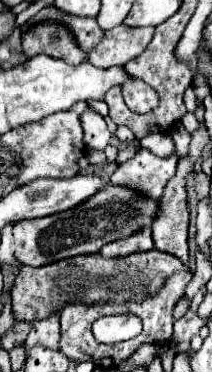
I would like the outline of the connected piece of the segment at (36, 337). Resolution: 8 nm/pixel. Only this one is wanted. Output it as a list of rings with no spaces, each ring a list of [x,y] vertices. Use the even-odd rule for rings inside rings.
[[[50,314],[42,320],[36,320],[32,324],[32,330],[26,338],[26,348],[30,350],[34,344],[42,344],[44,348],[52,348],[58,350],[58,330],[60,330],[60,322],[58,322],[60,314]]]

